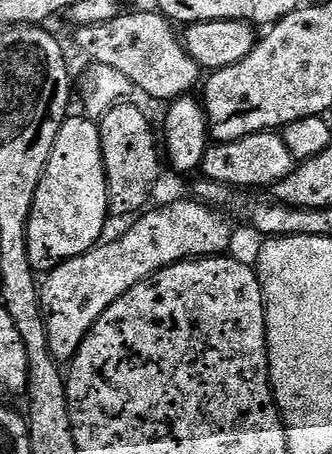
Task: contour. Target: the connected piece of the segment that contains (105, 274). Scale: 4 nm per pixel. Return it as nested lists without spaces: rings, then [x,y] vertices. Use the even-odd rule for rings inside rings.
[[[196,199],[188,200],[142,212],[118,241],[110,245],[98,243],[85,254],[49,270],[40,286],[41,308],[45,311],[47,343],[57,362],[72,362],[103,311],[152,273],[186,259],[215,257],[228,250],[225,248],[233,241],[230,218],[216,207],[202,205]]]

